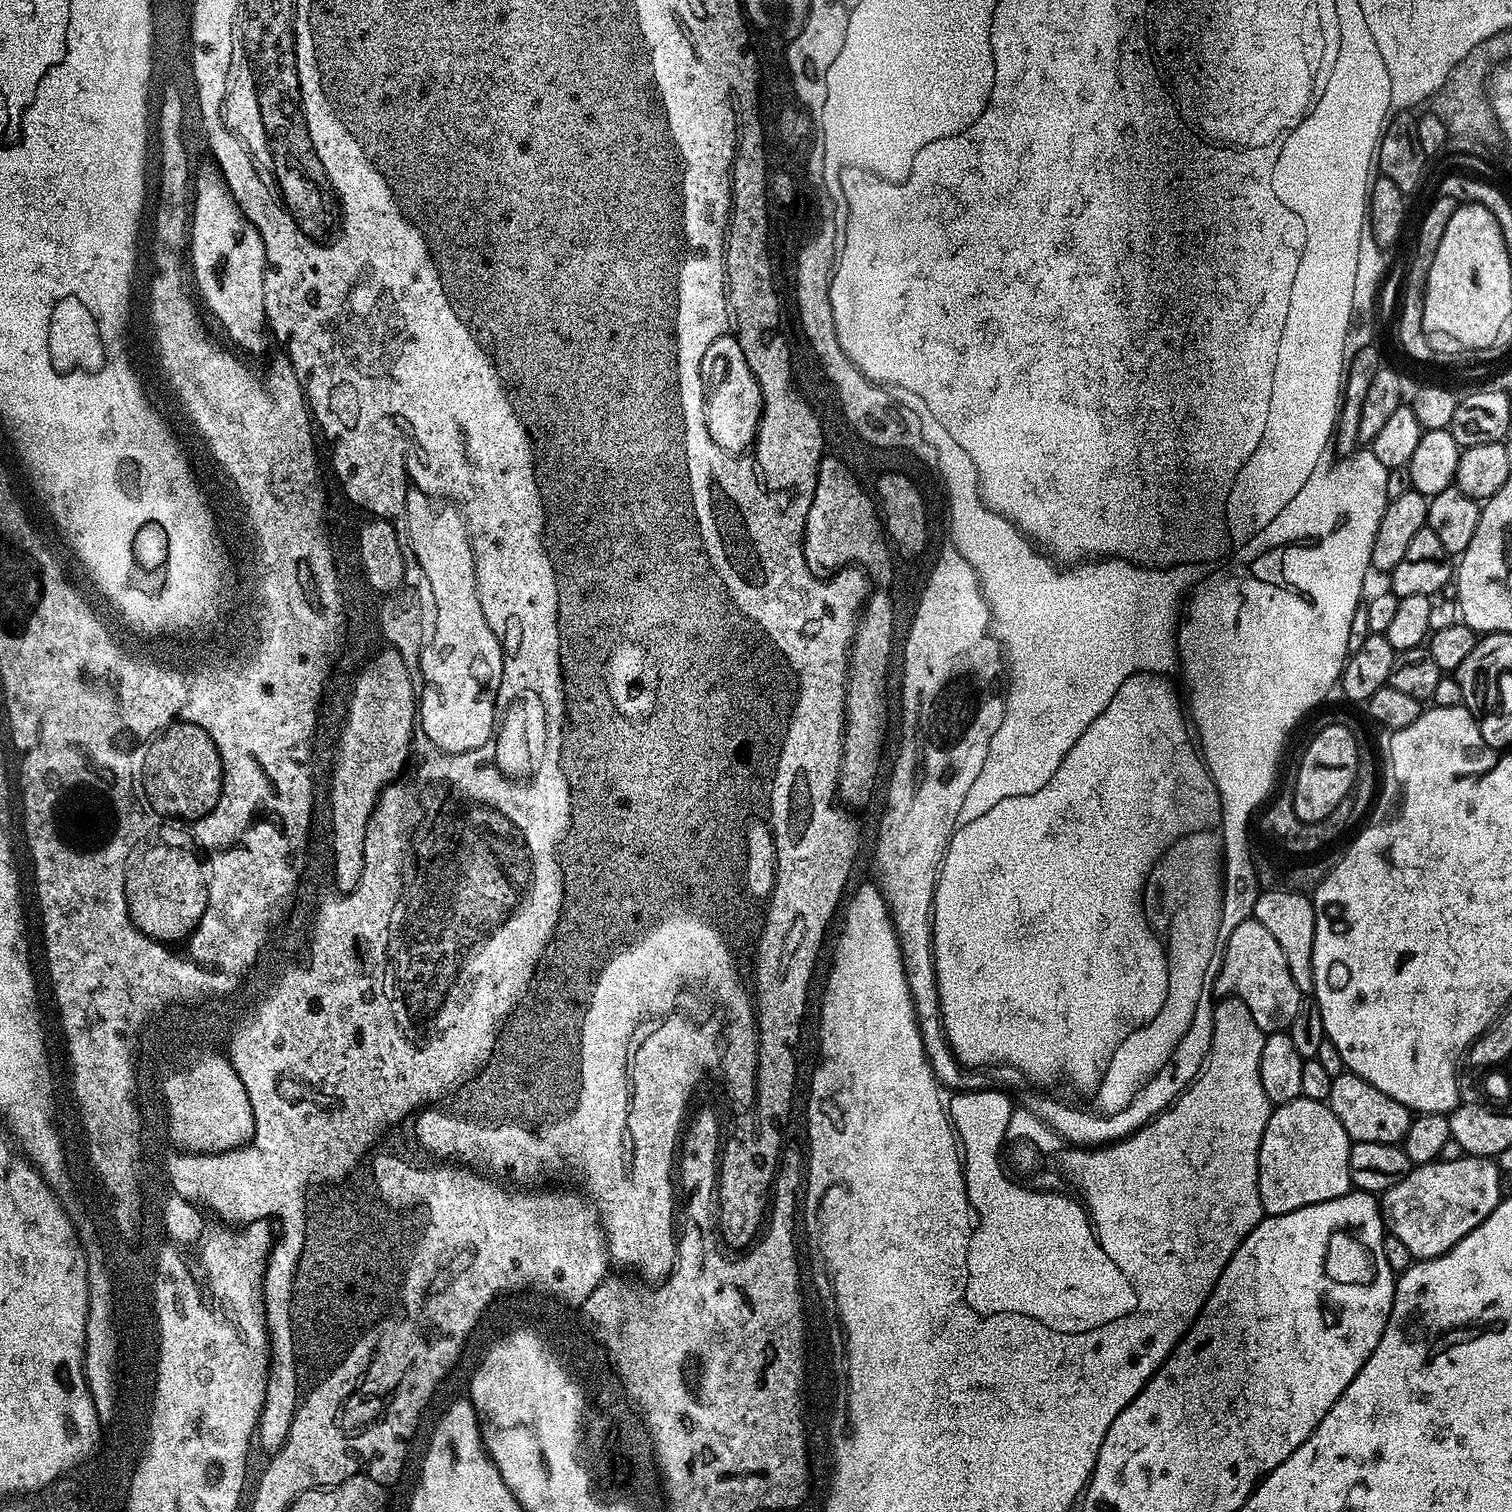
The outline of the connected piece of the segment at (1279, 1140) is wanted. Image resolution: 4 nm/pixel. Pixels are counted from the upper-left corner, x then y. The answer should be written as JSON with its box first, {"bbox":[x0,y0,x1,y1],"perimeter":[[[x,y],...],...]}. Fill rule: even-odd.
{"bbox":[1258,1095,1352,1214],"perimeter":[[[1300,1095],[1296,1100],[1275,1105],[1258,1154],[1258,1190],[1265,1213],[1286,1214],[1348,1193],[1352,1188],[1348,1165],[1352,1145],[1346,1130],[1342,1130],[1342,1122],[1325,1101]]]}

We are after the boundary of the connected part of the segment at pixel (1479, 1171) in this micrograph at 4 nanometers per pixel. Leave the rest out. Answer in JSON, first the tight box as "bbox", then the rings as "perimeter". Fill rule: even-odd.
{"bbox":[1382,1154,1502,1260],"perimeter":[[[1464,1154],[1456,1162],[1444,1162],[1439,1158],[1428,1164],[1413,1167],[1402,1182],[1398,1182],[1382,1196],[1382,1215],[1389,1233],[1396,1235],[1396,1240],[1412,1255],[1412,1258],[1433,1260],[1453,1248],[1466,1234],[1475,1230],[1495,1208],[1500,1205],[1502,1173],[1495,1159],[1486,1156]]]}

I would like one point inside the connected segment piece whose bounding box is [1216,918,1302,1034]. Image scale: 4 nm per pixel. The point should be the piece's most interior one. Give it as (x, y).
(1255, 971)

